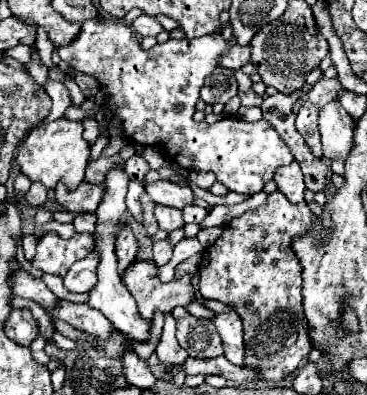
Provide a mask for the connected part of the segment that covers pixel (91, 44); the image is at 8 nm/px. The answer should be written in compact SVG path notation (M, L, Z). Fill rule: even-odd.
M88 20L82 22L80 34L76 40L68 46L60 46L58 54L64 62L68 62L72 68L94 76L100 82L100 90L108 96L106 106L112 110L114 116L118 116L124 122L124 132L130 140L142 144L142 146L156 146L162 144L168 150L168 156L172 160L178 160L176 164L186 170L210 170L216 174L216 178L228 186L228 190L240 192L240 194L256 194L262 192L268 182L272 182L274 172L280 166L290 164L292 152L288 146L280 140L276 130L266 120L258 122L246 122L238 116L224 116L214 124L208 124L208 132L204 124L194 122L194 104L200 98L200 88L204 86L204 80L212 70L218 66L220 58L228 54L228 50L236 44L234 38L224 38L222 34L206 34L200 38L184 38L184 40L166 40L164 44L156 44L150 50L142 50L138 38L130 28L124 24L116 24L112 20L96 22Z

